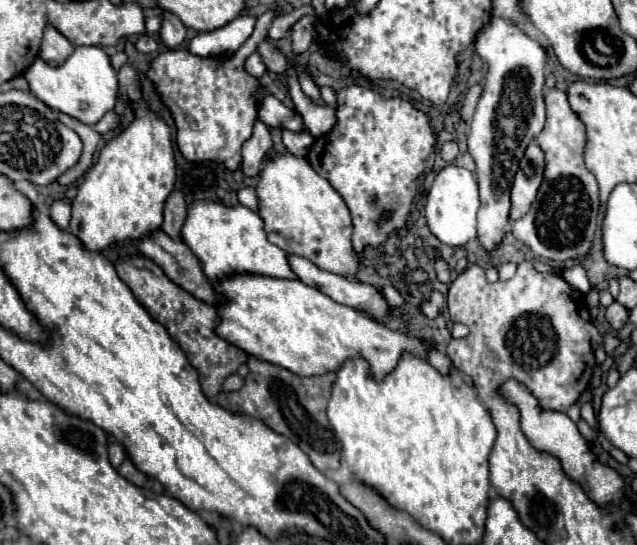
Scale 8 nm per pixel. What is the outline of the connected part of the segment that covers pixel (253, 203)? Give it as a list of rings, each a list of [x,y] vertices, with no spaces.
[[[244,187],[238,191],[238,201],[244,205],[244,207],[250,207],[252,211],[258,211],[258,199],[256,199],[256,193],[252,187]]]

